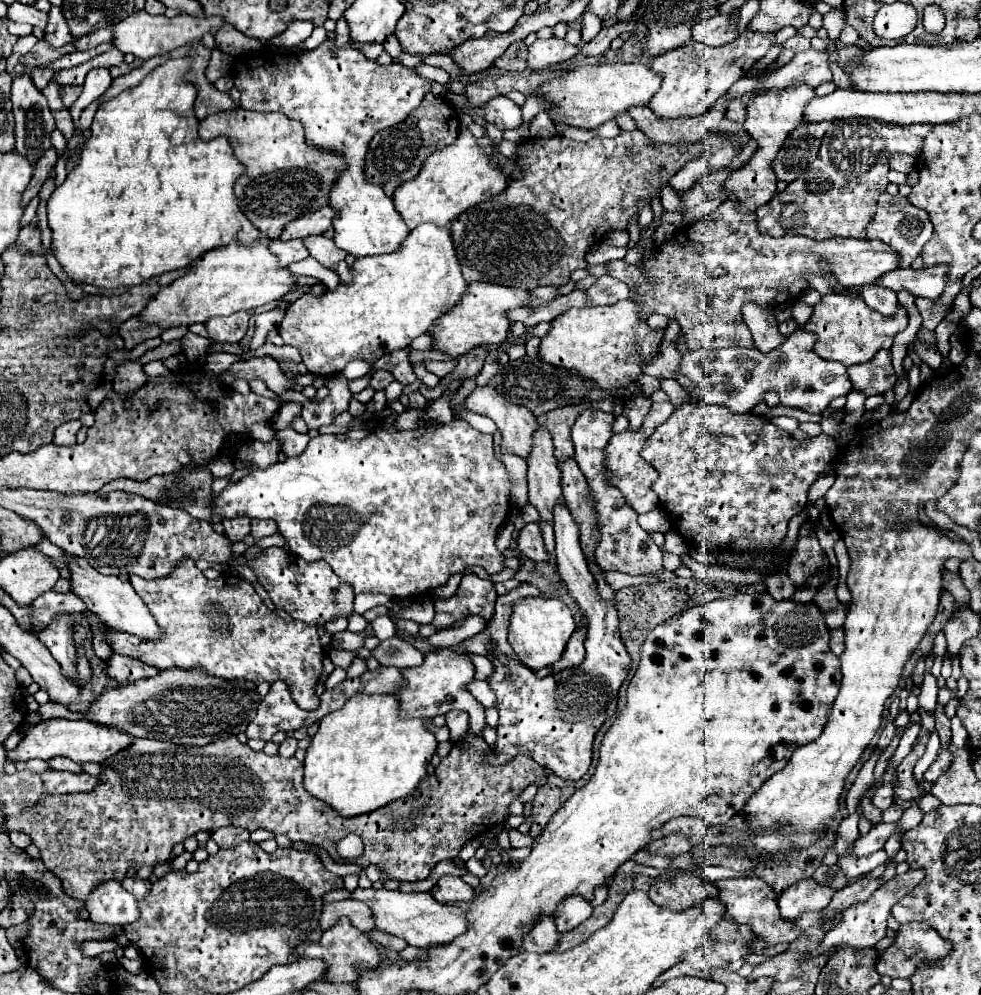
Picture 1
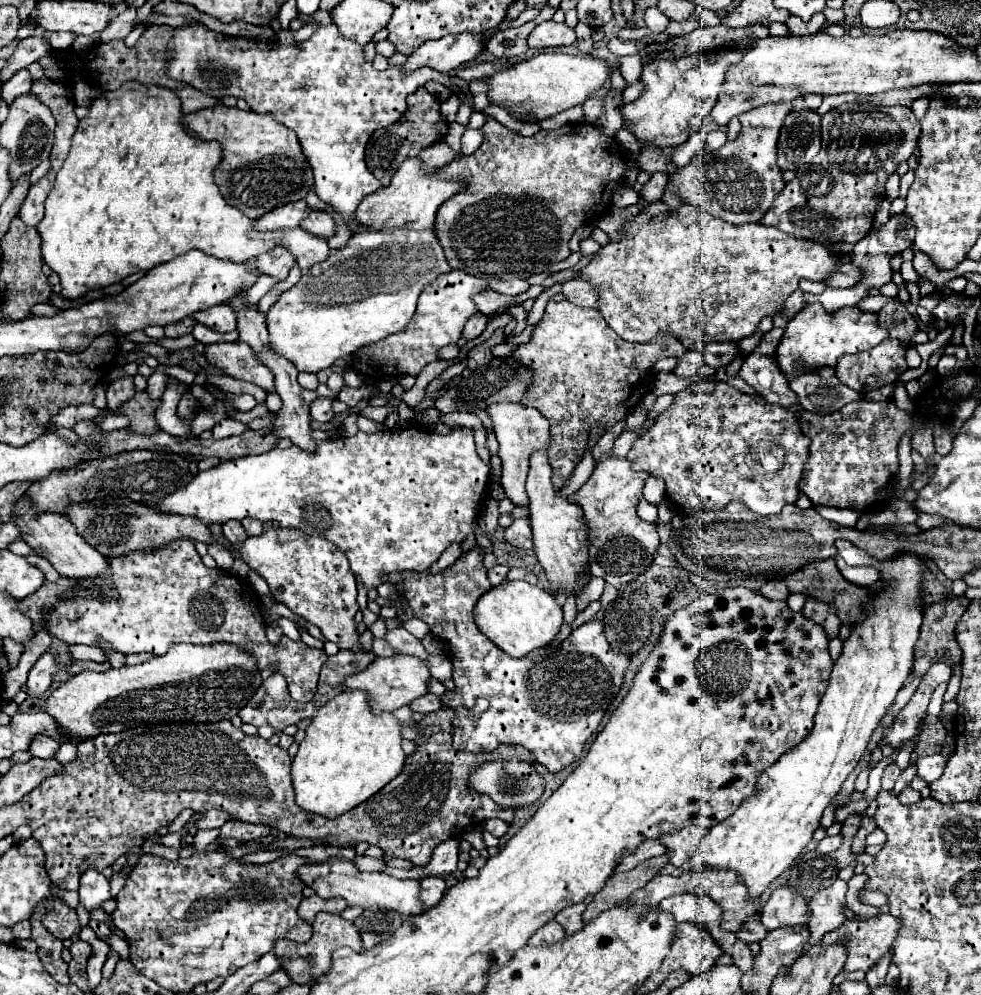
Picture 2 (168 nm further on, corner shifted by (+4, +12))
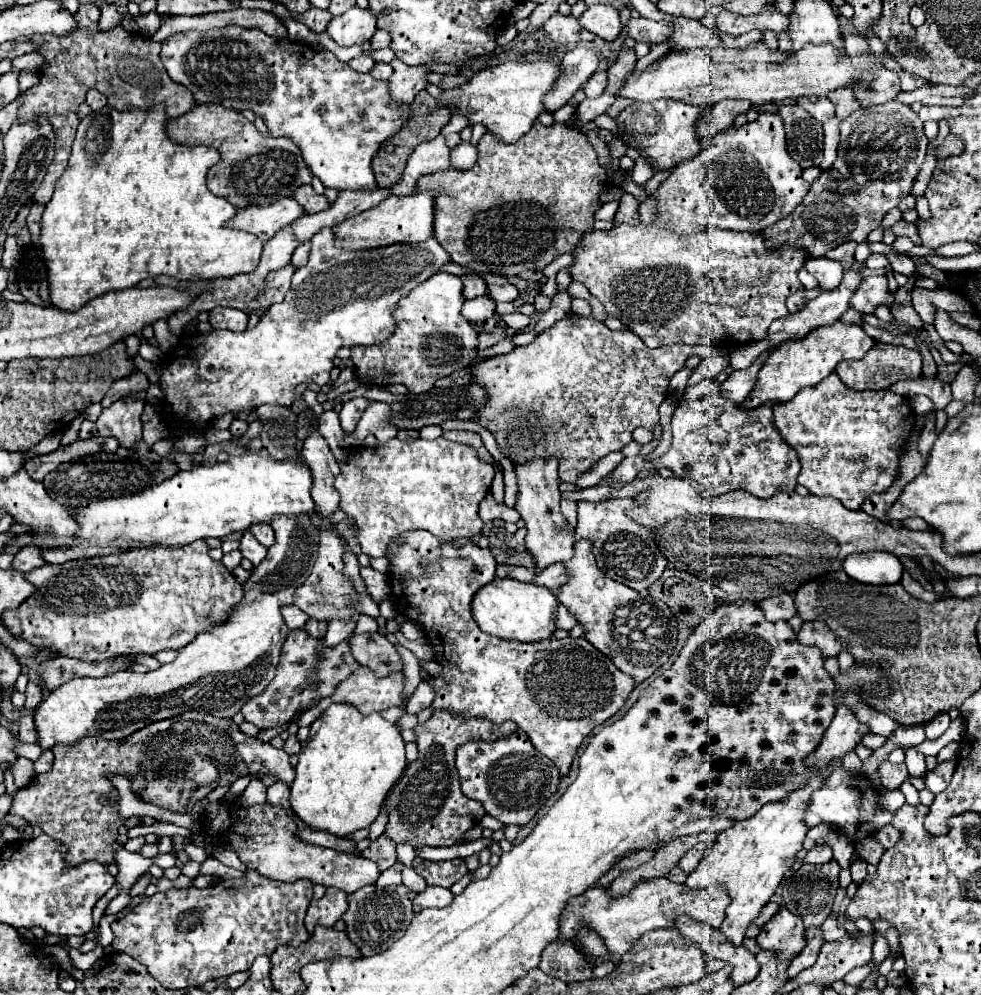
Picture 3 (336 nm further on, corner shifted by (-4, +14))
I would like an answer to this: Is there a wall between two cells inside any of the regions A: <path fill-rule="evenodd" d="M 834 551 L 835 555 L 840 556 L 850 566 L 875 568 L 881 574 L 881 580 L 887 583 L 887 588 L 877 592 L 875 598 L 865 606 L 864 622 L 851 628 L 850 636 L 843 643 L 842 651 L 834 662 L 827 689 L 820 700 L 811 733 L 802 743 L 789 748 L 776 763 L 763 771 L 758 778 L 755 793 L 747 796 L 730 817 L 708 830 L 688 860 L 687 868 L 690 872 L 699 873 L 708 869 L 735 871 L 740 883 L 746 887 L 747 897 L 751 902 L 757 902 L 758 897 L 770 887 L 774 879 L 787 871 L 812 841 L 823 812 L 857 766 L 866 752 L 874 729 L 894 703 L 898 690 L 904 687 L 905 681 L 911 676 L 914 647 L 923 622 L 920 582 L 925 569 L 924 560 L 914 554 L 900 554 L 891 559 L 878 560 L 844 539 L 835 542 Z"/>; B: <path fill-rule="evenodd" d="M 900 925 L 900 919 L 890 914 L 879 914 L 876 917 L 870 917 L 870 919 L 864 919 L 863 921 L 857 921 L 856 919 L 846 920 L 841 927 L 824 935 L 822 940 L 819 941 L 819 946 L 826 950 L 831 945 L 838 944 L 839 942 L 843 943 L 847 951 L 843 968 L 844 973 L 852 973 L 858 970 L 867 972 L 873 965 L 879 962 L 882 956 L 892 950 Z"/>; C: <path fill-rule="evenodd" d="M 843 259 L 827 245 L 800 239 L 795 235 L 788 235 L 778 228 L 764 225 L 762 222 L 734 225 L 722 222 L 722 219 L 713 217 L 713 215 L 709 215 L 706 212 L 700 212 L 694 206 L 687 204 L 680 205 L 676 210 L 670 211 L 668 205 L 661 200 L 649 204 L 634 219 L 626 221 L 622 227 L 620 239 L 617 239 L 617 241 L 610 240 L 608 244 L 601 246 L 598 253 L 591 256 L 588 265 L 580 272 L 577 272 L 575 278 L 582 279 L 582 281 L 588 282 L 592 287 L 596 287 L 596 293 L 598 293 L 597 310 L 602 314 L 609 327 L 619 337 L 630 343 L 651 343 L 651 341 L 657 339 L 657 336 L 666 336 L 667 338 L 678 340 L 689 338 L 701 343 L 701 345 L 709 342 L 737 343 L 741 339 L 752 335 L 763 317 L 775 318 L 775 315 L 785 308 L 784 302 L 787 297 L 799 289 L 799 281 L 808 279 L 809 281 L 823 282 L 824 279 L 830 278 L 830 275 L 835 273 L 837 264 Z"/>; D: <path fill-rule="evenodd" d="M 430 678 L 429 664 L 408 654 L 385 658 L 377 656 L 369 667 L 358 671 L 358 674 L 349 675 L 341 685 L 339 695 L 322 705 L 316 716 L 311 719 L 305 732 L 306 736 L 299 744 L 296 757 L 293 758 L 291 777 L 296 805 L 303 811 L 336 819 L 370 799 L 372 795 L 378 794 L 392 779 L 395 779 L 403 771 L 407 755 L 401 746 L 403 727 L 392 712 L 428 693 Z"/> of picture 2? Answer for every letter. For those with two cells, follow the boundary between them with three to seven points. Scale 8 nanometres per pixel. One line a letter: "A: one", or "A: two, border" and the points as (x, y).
A: one
B: one
C: one
D: two, border (341, 692), (361, 690), (376, 714), (391, 712)

